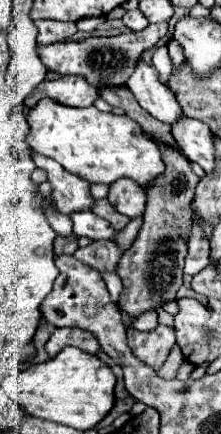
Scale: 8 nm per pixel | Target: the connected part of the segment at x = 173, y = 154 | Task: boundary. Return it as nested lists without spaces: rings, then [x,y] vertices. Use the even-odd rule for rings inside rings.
[[[161,141],[155,143],[161,149],[165,173],[161,173],[161,177],[157,177],[157,181],[153,181],[153,185],[149,185],[147,189],[147,207],[143,213],[145,223],[135,243],[129,247],[129,251],[125,251],[117,271],[123,281],[119,307],[125,309],[131,317],[137,317],[149,309],[157,309],[165,301],[175,299],[175,293],[183,283],[183,261],[187,255],[187,245],[179,237],[177,219],[185,213],[185,227],[187,227],[187,215],[191,215],[189,203],[193,199],[193,191],[199,181],[199,177],[191,171],[187,157],[177,147],[161,145]]]

